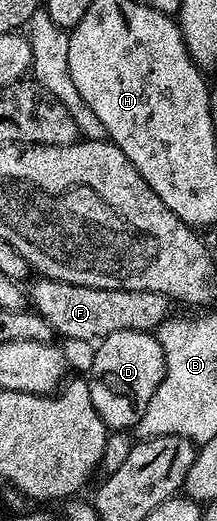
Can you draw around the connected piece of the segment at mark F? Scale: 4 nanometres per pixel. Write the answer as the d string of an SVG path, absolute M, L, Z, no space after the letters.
M36 277L36 282L29 286L29 302L34 313L43 317L47 325L51 327L56 335L64 334L67 338L80 338L87 342L90 338L100 340L111 333L122 330L154 331L162 322L169 317L169 299L157 292L145 292L144 290L122 290L121 288L89 288L78 286L72 282L58 282L55 278Z

